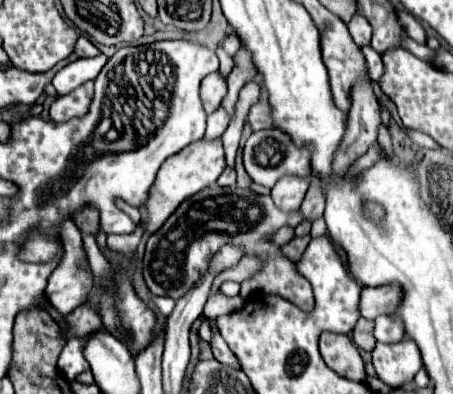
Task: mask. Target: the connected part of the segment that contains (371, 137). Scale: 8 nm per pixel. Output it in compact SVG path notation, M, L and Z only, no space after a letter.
M360 79L354 83L350 91L350 111L348 111L348 127L342 139L342 147L334 157L334 173L338 177L344 175L346 167L354 163L360 155L368 151L368 147L376 141L376 131L380 125L380 105L372 91L368 79Z

